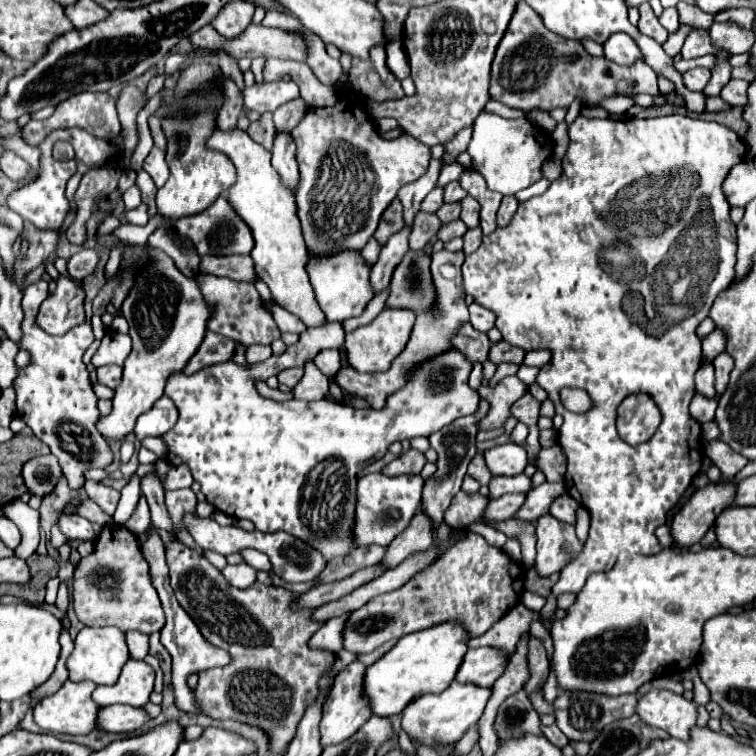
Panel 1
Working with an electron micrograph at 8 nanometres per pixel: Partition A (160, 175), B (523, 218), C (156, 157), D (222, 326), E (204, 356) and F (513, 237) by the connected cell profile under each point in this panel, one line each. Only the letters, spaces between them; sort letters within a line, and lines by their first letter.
A C
B F
D
E

